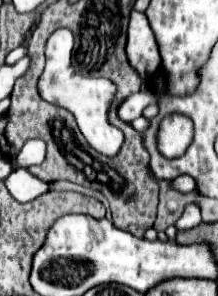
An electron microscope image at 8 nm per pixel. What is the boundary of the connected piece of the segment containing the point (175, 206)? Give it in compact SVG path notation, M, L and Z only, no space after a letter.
M158 181L158 183L160 183L160 205L158 205L158 219L154 223L154 229L166 231L170 225L174 225L180 219L184 207L190 203L190 195L180 195L178 191L172 191L168 181Z

